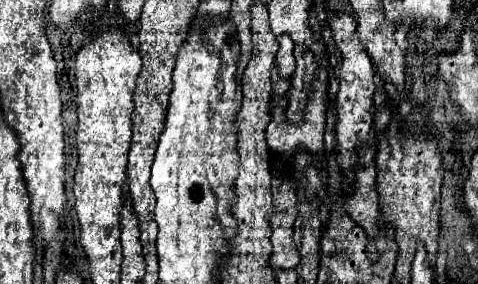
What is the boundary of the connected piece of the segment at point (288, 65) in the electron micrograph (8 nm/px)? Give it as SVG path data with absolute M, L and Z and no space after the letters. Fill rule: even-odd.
M280 35L278 43L280 43L280 49L278 49L276 61L278 61L278 67L280 67L280 77L288 79L288 77L292 77L294 67L296 67L296 61L294 61L294 55L292 55L294 43L288 35Z

